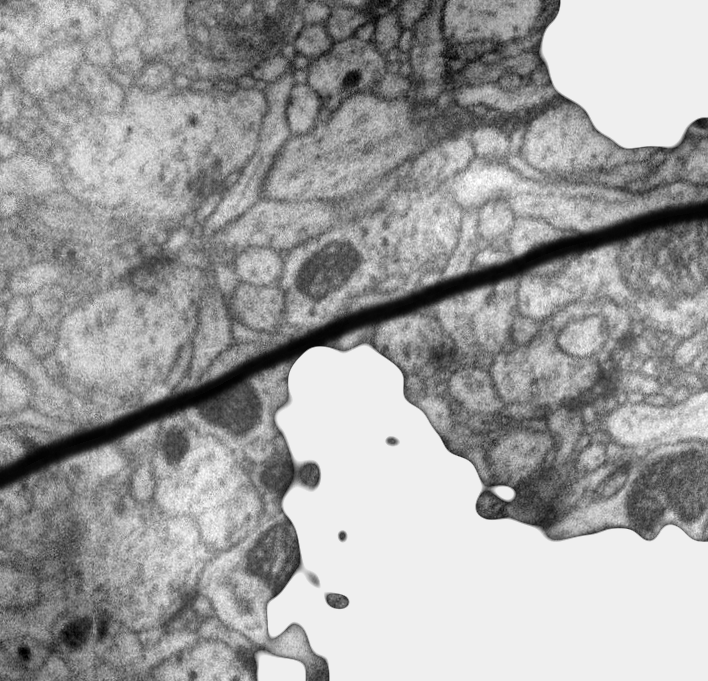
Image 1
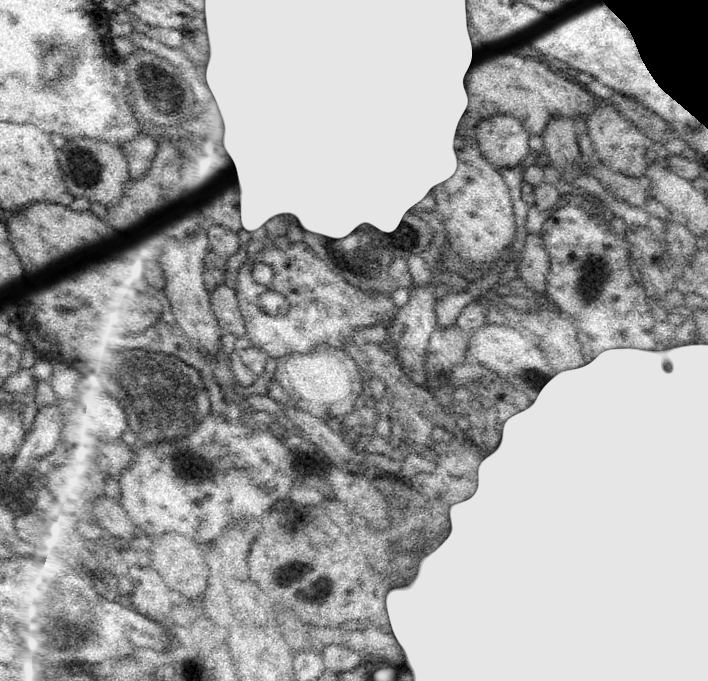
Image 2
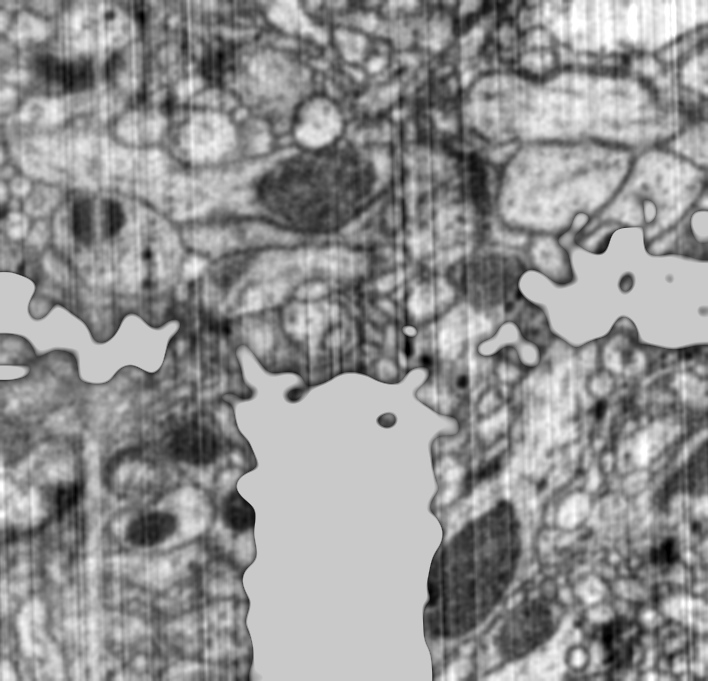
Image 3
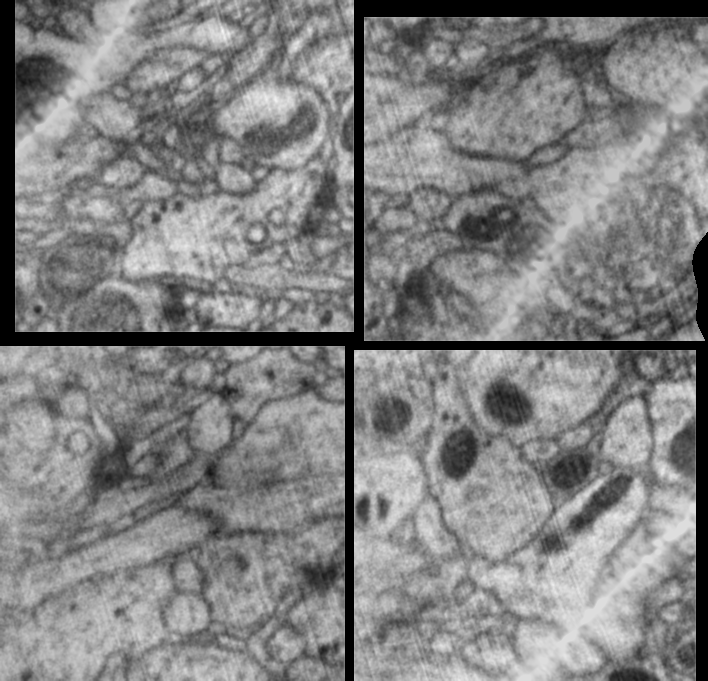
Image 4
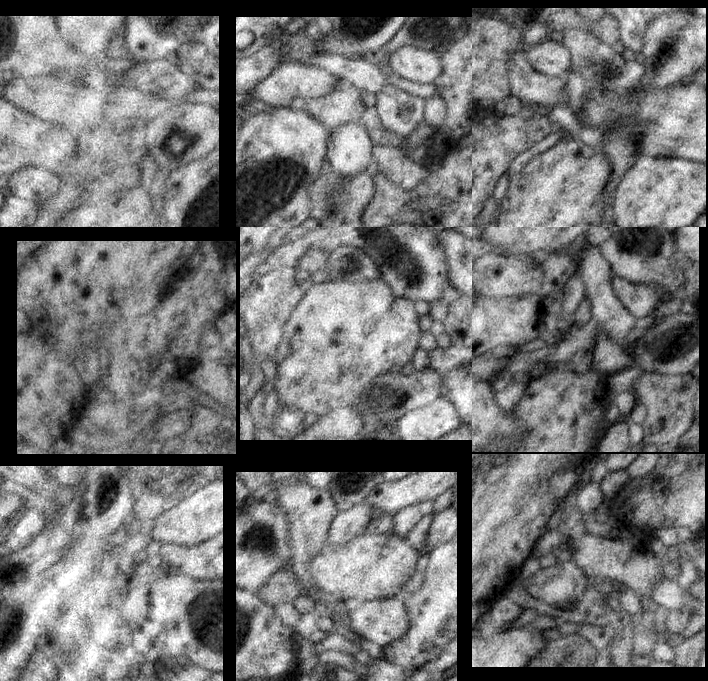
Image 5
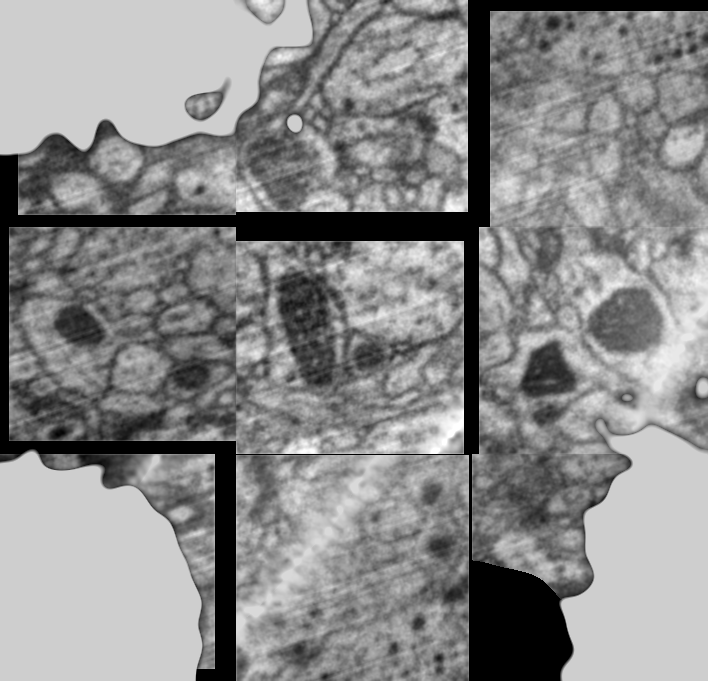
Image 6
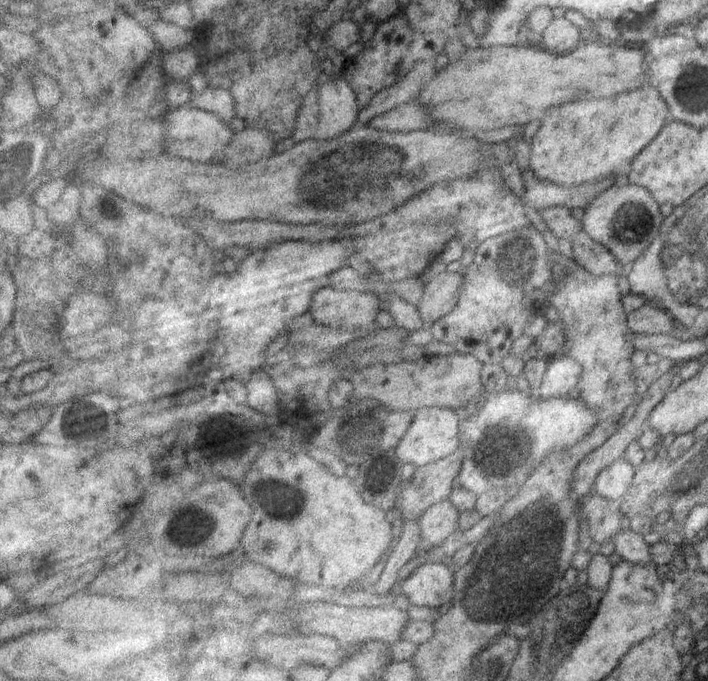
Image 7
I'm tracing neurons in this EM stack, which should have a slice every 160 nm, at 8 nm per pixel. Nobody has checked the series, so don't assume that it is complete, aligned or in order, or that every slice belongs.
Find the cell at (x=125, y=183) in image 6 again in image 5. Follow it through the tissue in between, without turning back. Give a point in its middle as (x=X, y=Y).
(x=641, y=299)

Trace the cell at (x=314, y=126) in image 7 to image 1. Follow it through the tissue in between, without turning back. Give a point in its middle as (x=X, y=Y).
(x=305, y=104)

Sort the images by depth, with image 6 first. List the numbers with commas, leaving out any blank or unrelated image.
6, 5, 2, 3, 7, 4, 1

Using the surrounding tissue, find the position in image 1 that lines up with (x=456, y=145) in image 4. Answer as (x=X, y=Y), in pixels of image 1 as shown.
(x=530, y=177)

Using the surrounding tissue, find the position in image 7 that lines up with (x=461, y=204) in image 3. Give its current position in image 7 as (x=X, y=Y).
(x=490, y=184)

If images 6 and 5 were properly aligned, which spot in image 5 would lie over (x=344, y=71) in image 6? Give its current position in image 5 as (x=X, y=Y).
(x=583, y=190)

